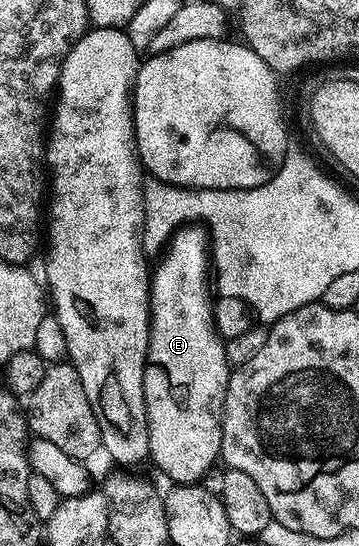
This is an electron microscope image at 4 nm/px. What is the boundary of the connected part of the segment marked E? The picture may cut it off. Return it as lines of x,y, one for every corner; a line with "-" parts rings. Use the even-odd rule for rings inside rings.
187,226
177,232
176,238
169,244
166,264
159,271
155,270
150,285
150,354
144,369
144,397
146,398
146,412
148,413
148,437
150,438
149,458
171,479
174,485
194,485
197,479
206,475
206,470
215,462
219,462
222,454
222,406
226,396
226,386
230,380
231,366
226,360
226,343
218,330
214,328
214,308
210,291
206,288
206,271
208,275
208,235
205,230
195,226

